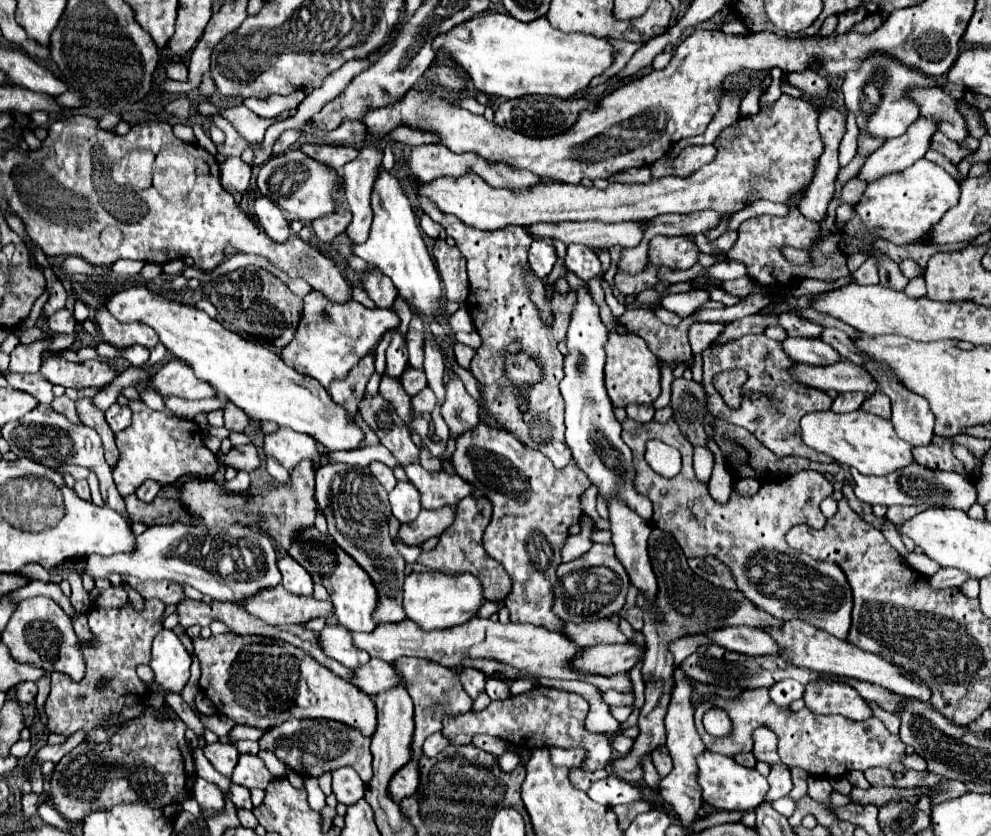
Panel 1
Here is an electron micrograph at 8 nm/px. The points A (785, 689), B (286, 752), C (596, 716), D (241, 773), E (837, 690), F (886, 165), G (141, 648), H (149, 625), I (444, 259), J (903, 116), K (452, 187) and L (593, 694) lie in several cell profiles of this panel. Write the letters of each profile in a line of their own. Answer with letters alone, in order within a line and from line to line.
A
B
C L
D
E
F
G H
I
J
K

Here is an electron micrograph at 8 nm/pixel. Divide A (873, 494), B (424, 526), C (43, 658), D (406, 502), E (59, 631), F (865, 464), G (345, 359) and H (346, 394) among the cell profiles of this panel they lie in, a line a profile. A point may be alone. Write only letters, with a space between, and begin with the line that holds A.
A
B
C E
D
F
G
H

